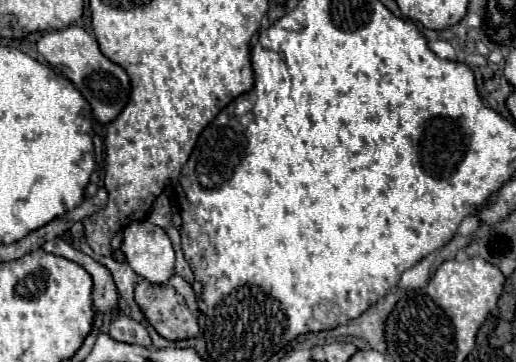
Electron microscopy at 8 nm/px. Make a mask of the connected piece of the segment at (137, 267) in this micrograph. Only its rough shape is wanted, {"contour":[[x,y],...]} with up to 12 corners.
{"contour":[[149,220],[123,230],[121,252],[153,284],[175,272],[167,232]]}

